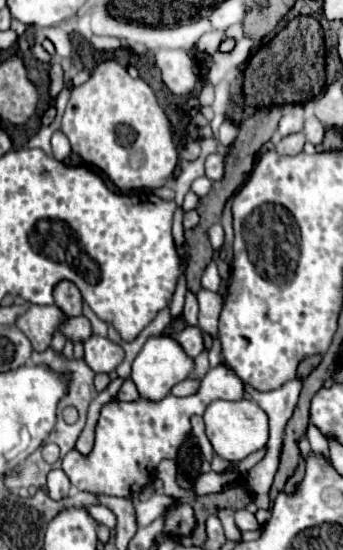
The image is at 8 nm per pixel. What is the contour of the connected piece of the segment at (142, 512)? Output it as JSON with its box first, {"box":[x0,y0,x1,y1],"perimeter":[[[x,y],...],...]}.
{"box":[133,491,175,527],"perimeter":[[[161,491],[153,493],[147,501],[141,501],[137,497],[133,497],[133,505],[135,505],[135,517],[137,517],[137,523],[139,527],[147,527],[149,523],[153,523],[163,511],[165,507],[173,503],[175,500],[167,495],[163,495]]]}

